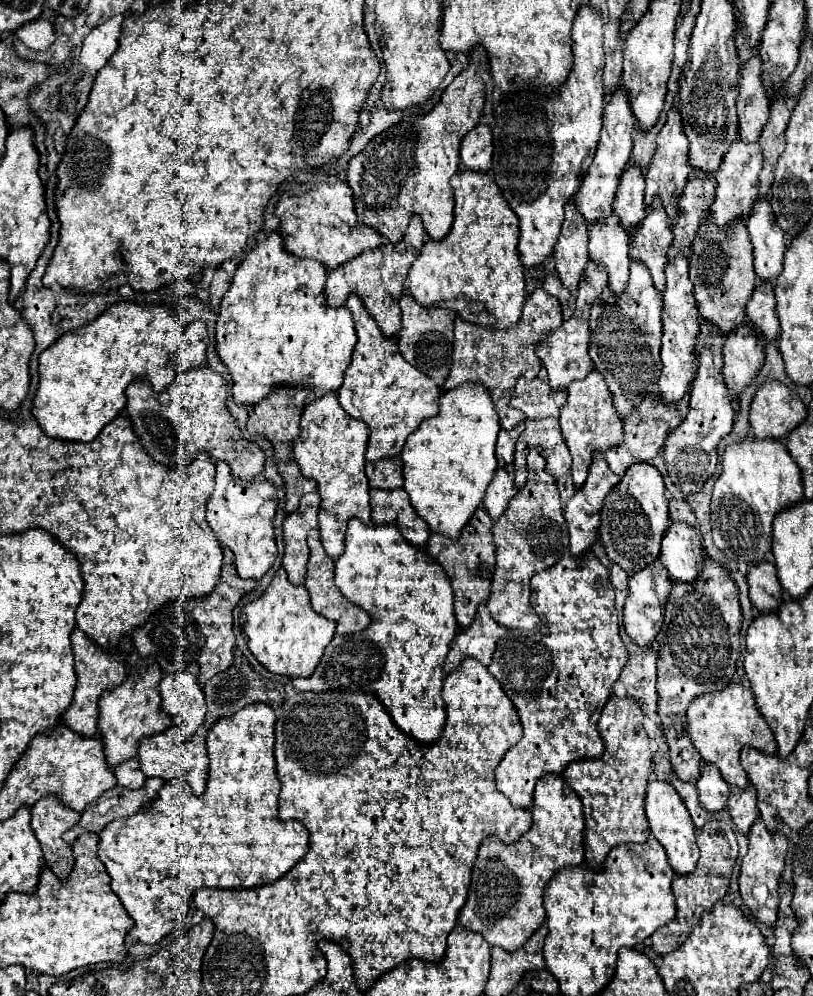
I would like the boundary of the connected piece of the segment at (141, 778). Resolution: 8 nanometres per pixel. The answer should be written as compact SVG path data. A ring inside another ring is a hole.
M136 757L122 763L118 769L114 769L114 775L118 779L118 785L128 787L128 789L138 789L146 781L146 775L142 775L142 769L140 769L140 763Z

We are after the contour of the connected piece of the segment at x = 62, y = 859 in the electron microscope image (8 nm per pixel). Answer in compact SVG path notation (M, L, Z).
M54 795L40 799L30 809L30 815L30 825L36 839L42 845L46 865L58 879L62 879L62 883L66 883L74 867L74 855L70 845L66 845L66 841L62 839L62 835L64 831L74 827L74 823L78 823L80 815L76 811L66 809L66 805L58 801Z

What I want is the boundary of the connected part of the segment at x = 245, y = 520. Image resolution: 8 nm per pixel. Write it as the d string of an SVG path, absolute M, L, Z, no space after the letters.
M226 463L216 465L214 481L216 481L214 491L206 501L206 523L214 531L216 539L234 553L238 577L260 581L274 563L278 553L272 525L278 507L276 487L266 479L254 479L250 483L234 479Z

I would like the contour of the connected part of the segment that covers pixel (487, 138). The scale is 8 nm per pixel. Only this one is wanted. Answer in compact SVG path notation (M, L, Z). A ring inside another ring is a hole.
M476 125L462 141L460 147L460 167L462 171L482 171L486 173L492 165L492 133L488 125Z

